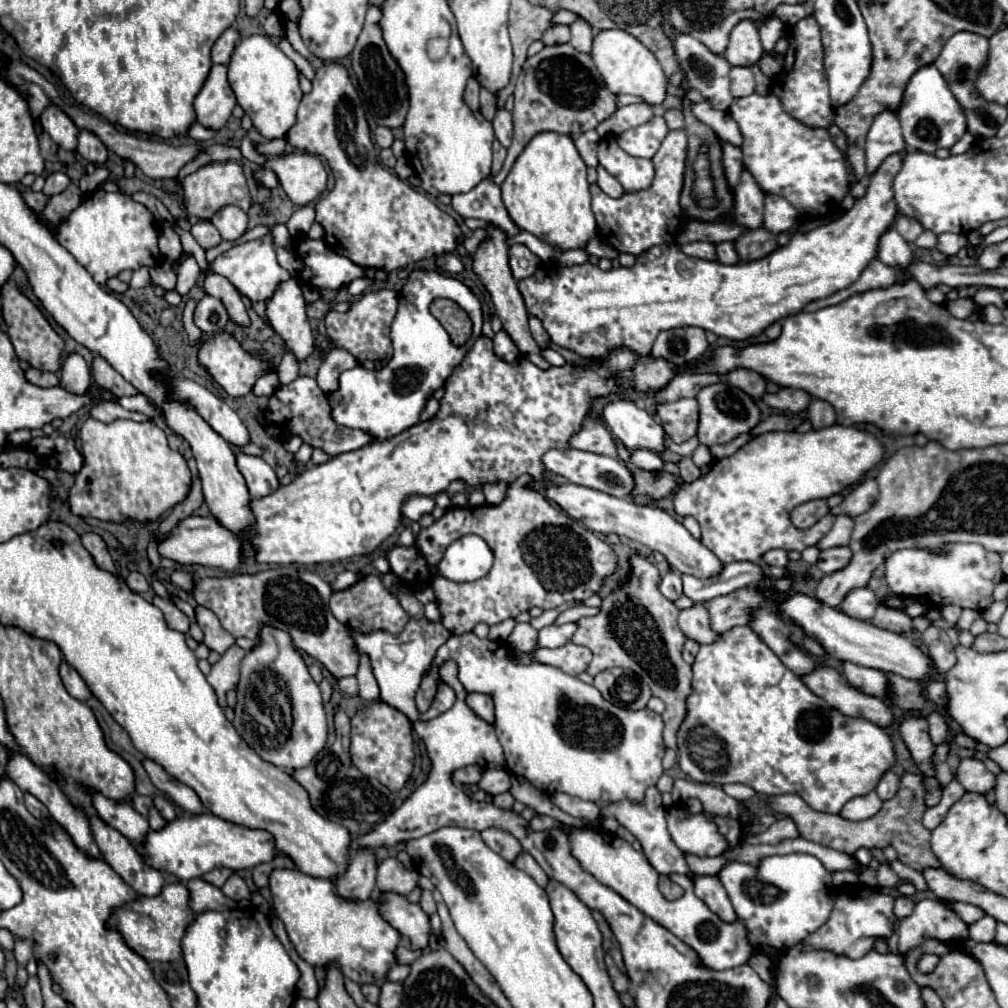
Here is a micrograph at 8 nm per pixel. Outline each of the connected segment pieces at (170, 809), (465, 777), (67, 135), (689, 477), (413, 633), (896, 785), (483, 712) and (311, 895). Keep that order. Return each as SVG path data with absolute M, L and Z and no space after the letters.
M164 795L154 797L154 807L160 811L160 815L162 815L166 821L172 821L172 817L176 817L176 813L174 813L174 805L172 805Z
M468 765L454 771L454 779L462 785L476 785L482 777L482 769L478 765Z
M46 107L40 115L40 123L54 143L58 143L66 151L76 151L78 129L60 107Z
M684 457L678 463L678 467L680 467L680 479L682 479L682 483L692 483L692 481L696 481L700 477L700 469L692 463L690 457Z
M410 619L408 625L404 627L404 631L400 635L390 635L386 631L374 631L374 633L354 633L356 645L360 649L360 653L368 653L372 667L374 667L374 675L380 687L380 699L386 701L388 705L392 705L394 709L402 711L410 721L420 721L420 713L416 709L414 703L414 695L416 689L424 677L424 673L428 671L428 665L432 665L432 657L436 655L438 645L444 645L444 641L448 641L448 637L452 633L448 633L448 629L444 629L444 625L438 623L438 629L432 621L428 619Z
M886 771L886 773L882 775L878 787L876 787L876 793L878 793L878 797L880 797L882 801L886 801L886 799L892 799L892 797L898 793L898 789L900 789L900 779L898 779L898 775L892 773L892 771Z
M470 693L466 703L488 723L494 721L494 701L486 693Z
M274 869L270 875L270 891L276 915L282 919L290 941L304 961L308 961L312 967L328 967L330 963L338 965L342 975L358 985L374 983L382 987L386 983L388 969L396 965L396 949L402 935L382 917L378 899L344 899L336 893L336 883L332 879L310 877L298 869Z

